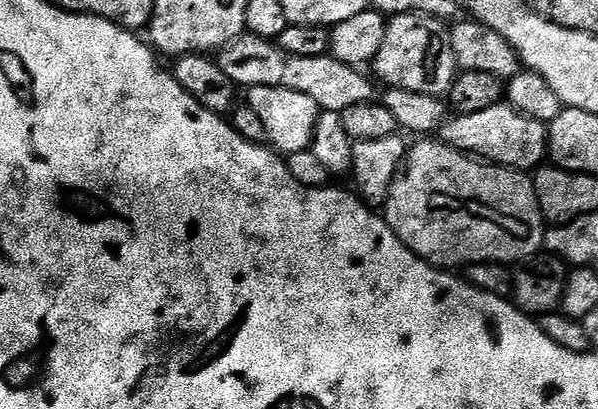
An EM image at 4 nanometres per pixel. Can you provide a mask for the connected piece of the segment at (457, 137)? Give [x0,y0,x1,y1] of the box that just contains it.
[437,104,548,172]

